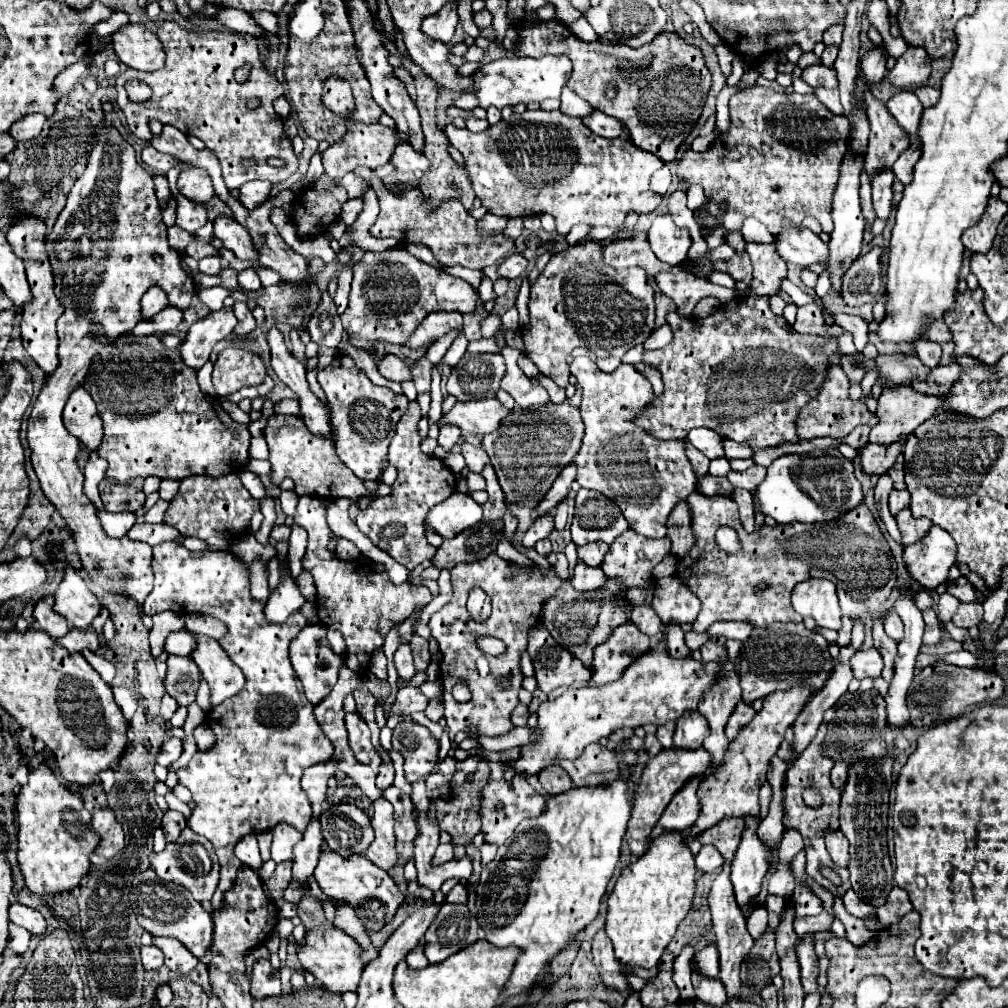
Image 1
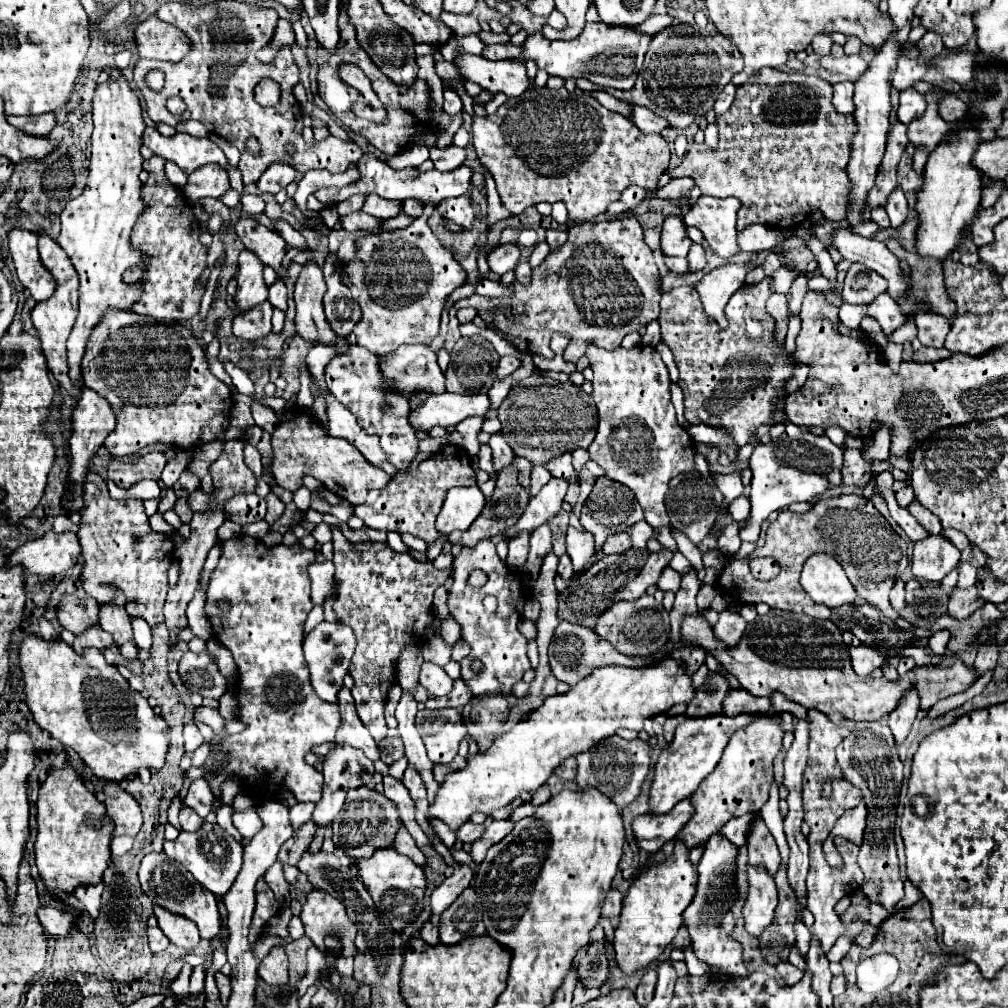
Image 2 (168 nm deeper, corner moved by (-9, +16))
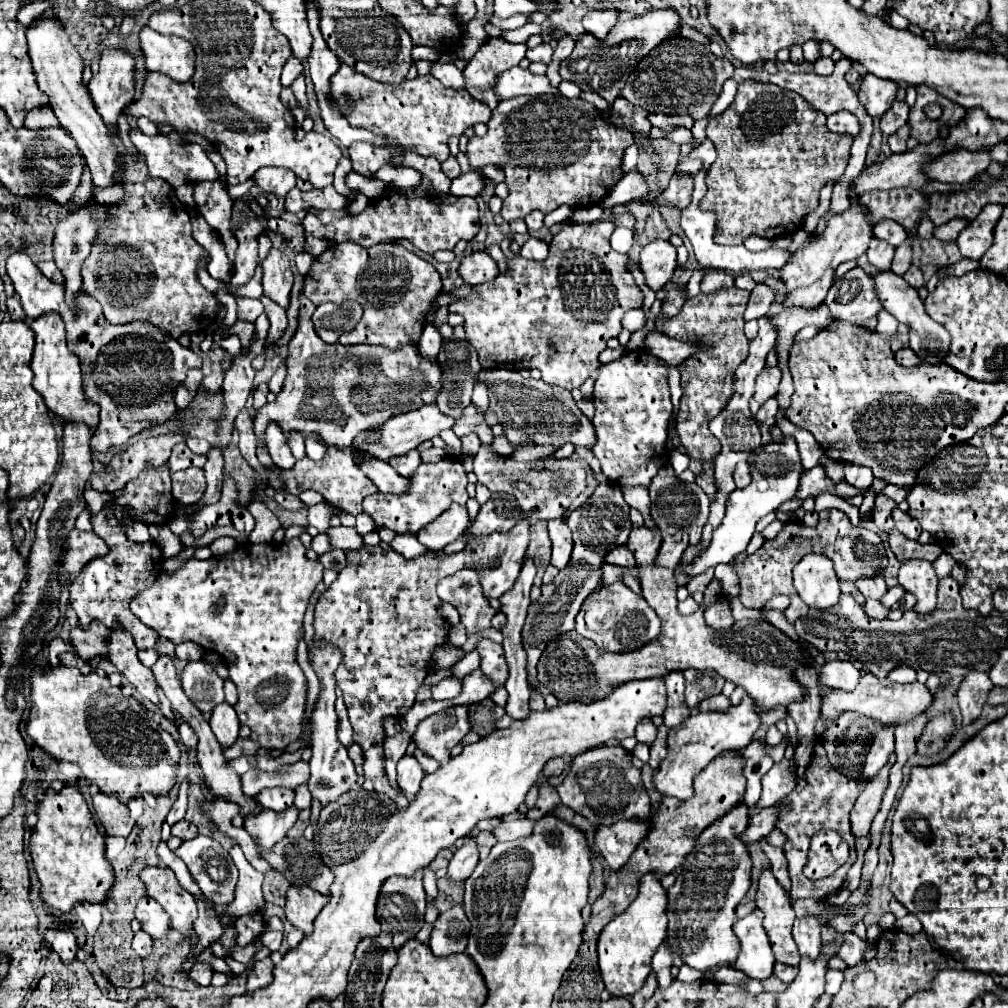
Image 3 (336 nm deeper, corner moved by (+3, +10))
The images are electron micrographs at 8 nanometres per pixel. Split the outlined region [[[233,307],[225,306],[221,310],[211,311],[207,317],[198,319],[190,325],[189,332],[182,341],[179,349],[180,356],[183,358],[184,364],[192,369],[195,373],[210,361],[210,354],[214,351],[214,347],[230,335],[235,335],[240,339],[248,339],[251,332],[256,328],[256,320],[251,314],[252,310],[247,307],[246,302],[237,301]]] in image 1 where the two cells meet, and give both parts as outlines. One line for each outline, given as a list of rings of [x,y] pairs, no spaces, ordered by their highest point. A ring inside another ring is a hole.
[[[237,301],[234,304],[232,308],[237,317],[237,326],[233,329],[232,335],[240,339],[248,339],[251,332],[256,328],[256,320],[246,302]]]
[[[231,306],[211,311],[207,317],[196,320],[178,348],[184,364],[198,373],[210,361],[214,347],[232,335],[235,326],[237,317]]]

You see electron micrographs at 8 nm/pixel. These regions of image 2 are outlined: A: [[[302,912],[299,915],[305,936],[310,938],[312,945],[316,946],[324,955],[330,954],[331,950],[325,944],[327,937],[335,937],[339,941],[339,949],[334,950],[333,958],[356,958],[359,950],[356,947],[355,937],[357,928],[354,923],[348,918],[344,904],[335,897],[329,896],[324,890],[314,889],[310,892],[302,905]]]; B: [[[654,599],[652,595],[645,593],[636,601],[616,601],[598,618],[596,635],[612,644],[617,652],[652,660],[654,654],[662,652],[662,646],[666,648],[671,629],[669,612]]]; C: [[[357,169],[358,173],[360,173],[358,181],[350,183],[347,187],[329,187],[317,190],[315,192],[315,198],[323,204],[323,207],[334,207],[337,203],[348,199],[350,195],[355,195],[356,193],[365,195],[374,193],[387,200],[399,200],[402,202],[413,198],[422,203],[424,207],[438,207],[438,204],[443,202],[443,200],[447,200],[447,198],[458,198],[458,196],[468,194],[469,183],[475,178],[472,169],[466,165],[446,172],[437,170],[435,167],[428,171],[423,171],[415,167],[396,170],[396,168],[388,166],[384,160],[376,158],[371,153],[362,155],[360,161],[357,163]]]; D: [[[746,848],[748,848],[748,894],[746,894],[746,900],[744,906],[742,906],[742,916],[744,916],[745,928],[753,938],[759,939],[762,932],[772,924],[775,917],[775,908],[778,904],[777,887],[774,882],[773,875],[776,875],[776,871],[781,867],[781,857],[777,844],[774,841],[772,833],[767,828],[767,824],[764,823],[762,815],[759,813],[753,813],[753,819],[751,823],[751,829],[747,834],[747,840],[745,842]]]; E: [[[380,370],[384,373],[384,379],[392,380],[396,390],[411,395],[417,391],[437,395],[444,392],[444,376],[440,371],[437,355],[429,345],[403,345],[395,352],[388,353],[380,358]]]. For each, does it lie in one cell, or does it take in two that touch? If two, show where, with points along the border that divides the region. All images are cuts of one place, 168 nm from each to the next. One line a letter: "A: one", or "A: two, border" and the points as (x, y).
A: one
B: one
C: one
D: two, border (750, 865), (760, 864), (772, 875)
E: one

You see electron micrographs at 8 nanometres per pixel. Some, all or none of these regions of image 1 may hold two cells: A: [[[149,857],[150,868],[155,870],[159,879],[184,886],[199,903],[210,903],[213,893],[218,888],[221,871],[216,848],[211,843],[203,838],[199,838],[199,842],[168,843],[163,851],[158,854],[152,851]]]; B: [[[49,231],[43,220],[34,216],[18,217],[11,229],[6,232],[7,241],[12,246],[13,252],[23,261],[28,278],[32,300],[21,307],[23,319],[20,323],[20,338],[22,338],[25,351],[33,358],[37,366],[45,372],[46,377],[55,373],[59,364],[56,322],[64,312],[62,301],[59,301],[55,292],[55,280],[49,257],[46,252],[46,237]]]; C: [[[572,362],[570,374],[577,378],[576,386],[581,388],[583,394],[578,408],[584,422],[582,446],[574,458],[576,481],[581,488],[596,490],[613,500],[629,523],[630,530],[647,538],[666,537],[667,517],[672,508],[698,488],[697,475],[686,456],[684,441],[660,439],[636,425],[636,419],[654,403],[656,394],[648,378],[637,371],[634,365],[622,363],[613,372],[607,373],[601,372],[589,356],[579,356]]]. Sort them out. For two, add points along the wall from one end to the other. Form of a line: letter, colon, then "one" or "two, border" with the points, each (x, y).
A: one
B: one
C: one

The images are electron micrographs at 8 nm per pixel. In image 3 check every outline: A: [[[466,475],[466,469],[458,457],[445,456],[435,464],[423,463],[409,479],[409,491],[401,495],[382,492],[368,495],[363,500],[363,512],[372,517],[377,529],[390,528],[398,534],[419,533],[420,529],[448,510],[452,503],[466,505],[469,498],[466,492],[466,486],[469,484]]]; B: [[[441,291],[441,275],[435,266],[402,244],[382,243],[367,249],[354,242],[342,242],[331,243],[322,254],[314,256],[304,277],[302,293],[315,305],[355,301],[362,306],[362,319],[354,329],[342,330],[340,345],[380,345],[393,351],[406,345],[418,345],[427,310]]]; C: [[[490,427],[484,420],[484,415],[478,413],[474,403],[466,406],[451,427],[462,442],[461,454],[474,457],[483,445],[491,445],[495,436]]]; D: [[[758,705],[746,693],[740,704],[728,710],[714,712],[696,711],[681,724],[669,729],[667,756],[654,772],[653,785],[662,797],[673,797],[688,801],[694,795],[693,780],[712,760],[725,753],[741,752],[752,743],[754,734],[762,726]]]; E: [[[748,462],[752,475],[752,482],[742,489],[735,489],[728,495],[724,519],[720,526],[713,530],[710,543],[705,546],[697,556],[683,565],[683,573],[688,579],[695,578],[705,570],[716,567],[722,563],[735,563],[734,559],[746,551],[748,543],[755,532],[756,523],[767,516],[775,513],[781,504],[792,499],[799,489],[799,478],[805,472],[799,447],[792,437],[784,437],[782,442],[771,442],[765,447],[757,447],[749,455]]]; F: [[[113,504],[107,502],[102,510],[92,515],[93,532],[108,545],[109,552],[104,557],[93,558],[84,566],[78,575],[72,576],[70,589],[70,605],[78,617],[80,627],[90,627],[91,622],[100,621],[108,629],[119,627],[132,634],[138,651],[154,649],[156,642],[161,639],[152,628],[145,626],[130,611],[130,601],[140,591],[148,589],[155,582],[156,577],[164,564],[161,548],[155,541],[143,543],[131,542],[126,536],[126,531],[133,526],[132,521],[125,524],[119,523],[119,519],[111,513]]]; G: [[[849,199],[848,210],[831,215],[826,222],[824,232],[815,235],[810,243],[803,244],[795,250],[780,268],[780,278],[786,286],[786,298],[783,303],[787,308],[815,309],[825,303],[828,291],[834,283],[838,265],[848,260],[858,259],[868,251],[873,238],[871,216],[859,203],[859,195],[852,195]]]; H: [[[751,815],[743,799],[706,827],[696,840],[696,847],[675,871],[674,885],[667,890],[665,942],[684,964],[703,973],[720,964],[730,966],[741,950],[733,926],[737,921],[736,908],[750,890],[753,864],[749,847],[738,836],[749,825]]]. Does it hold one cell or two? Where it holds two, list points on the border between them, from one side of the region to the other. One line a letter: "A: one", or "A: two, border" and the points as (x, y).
A: one
B: one
C: two, border (459, 437), (472, 432), (477, 436), (482, 445)
D: one
E: one
F: one
G: one
H: one

